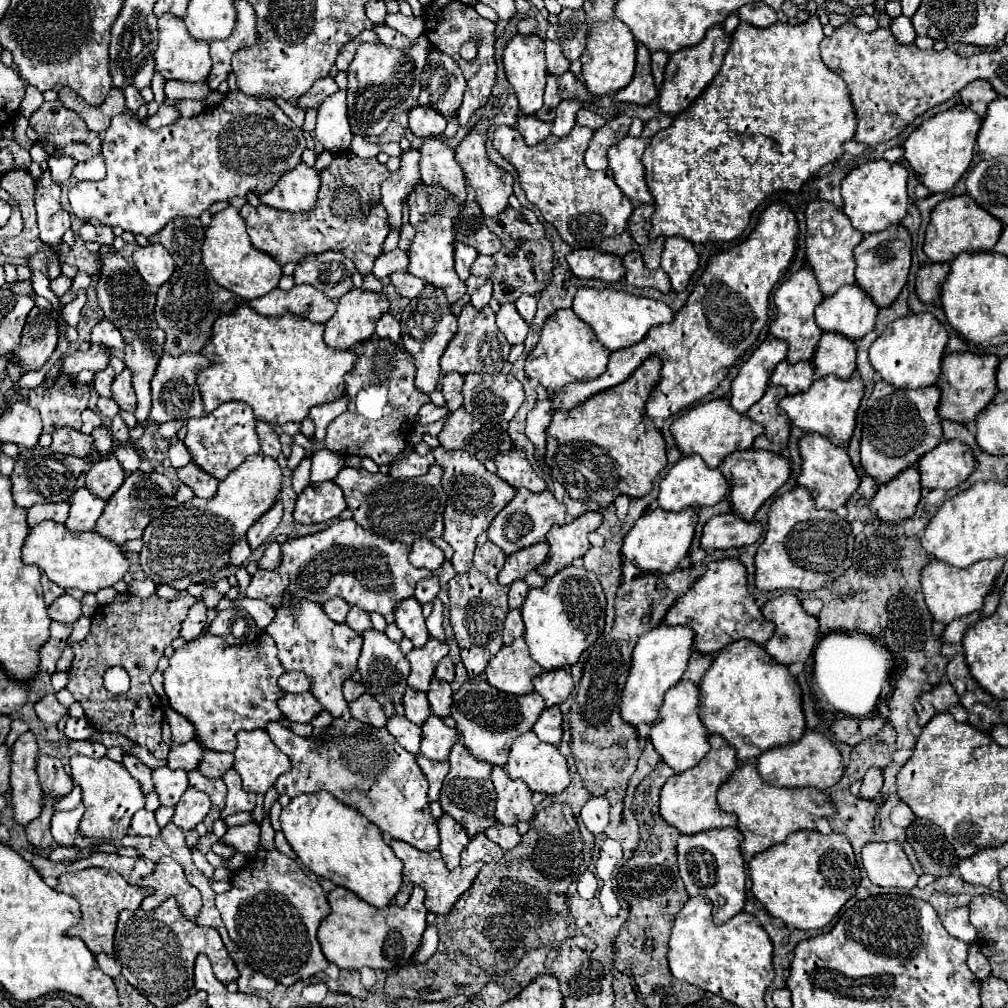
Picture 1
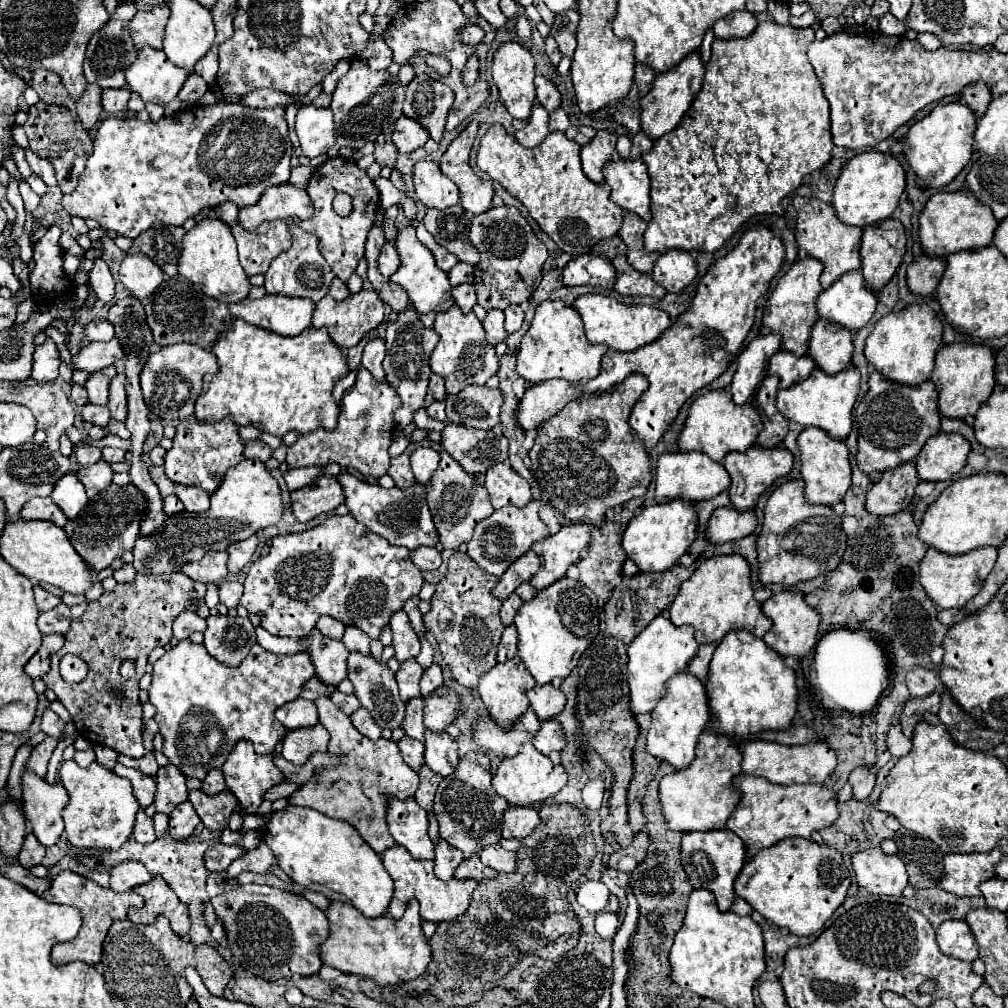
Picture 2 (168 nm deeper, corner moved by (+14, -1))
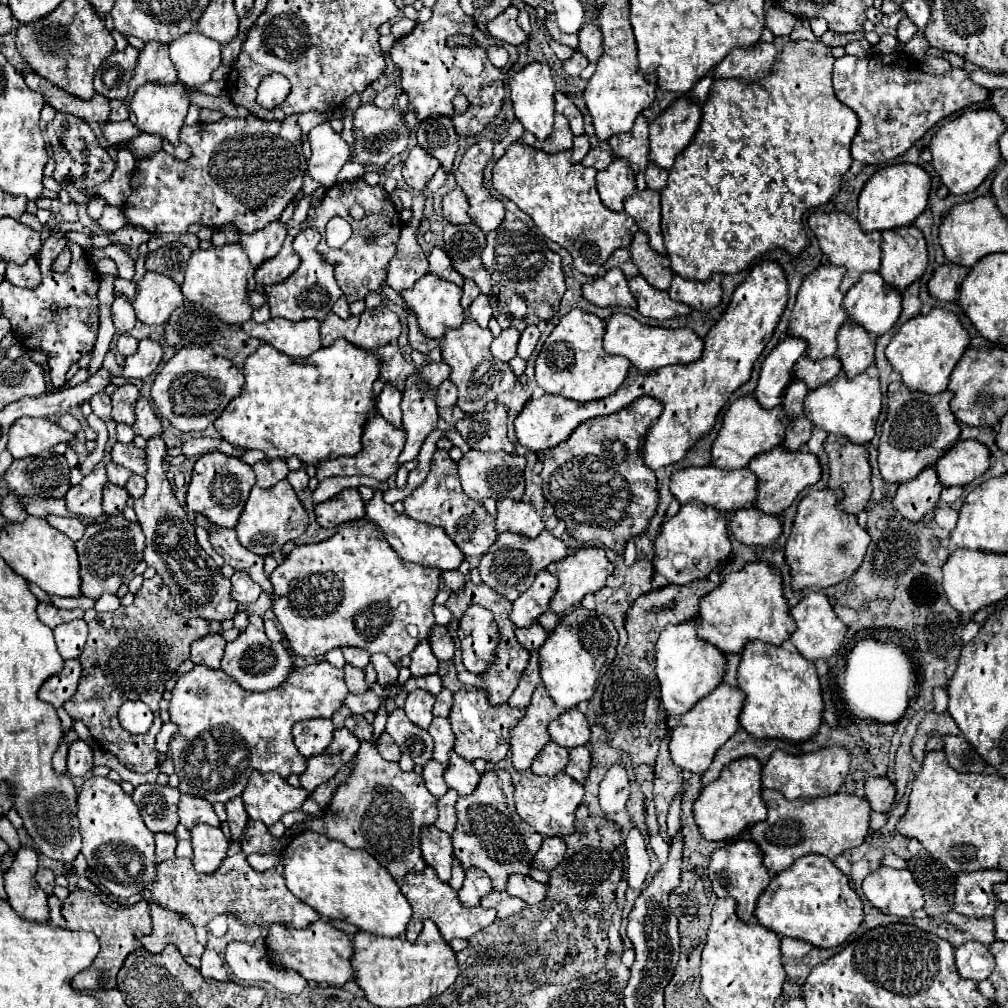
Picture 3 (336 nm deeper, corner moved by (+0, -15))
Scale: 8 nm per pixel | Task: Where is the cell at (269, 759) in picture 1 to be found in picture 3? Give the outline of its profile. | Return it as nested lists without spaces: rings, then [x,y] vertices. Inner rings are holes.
[[[252,772],[242,794],[250,818],[262,820],[268,826],[276,824],[284,814],[300,810],[306,798],[308,792],[304,792],[304,788],[292,788],[274,772]]]

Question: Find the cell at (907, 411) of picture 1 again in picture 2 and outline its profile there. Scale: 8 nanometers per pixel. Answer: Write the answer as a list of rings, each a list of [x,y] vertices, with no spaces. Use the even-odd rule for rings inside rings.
[[[878,372],[870,374],[868,392],[854,410],[858,422],[858,468],[864,474],[884,472],[910,462],[918,456],[926,440],[940,430],[940,414],[936,408],[936,386],[924,382],[922,386],[904,386],[884,380]]]

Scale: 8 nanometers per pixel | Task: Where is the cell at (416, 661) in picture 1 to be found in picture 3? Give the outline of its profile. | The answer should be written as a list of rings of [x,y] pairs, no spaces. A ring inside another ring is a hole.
[[[416,690],[408,694],[404,712],[412,724],[426,730],[432,722],[432,706],[434,706],[434,696],[428,696],[428,692]]]

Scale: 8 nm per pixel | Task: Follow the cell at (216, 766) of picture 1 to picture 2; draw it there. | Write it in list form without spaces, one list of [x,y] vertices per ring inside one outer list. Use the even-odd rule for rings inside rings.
[[[212,768],[208,770],[206,778],[202,780],[202,790],[206,794],[216,794],[216,792],[222,792],[226,788],[226,782],[224,782],[224,774],[220,768]]]

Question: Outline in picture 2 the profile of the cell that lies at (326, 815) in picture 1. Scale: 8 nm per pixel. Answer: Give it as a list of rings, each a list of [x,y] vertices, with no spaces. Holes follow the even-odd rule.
[[[286,806],[280,812],[272,812],[264,828],[264,842],[278,858],[278,866],[294,882],[324,894],[328,900],[350,902],[368,918],[378,918],[386,912],[394,890],[392,878],[380,856],[366,846],[348,822],[306,806]]]

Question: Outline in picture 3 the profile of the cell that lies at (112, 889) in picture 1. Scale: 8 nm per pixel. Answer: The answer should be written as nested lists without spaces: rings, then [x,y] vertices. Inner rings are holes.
[[[72,890],[70,896],[64,900],[62,916],[68,922],[68,930],[88,930],[88,932],[94,932],[100,940],[100,952],[98,952],[96,960],[92,962],[92,966],[86,968],[84,972],[76,974],[72,980],[72,986],[76,990],[110,990],[110,988],[116,988],[116,974],[122,968],[126,956],[138,948],[142,948],[140,940],[134,934],[136,932],[150,934],[150,926],[152,926],[146,900],[140,900],[138,904],[134,904],[130,908],[114,910],[114,908],[106,906],[96,894],[88,892],[88,890]]]

